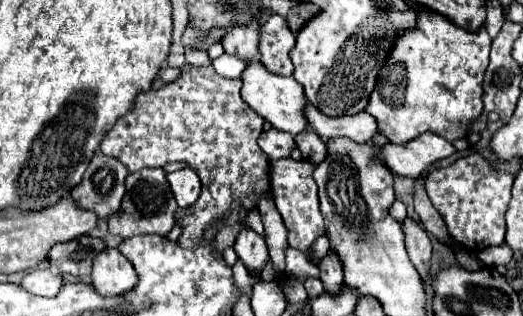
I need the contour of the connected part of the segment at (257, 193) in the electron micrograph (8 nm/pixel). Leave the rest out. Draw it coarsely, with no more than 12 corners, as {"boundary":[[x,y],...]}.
{"boundary":[[186,63],[100,143],[130,173],[182,161],[182,249],[222,257],[270,193],[242,79]]}

